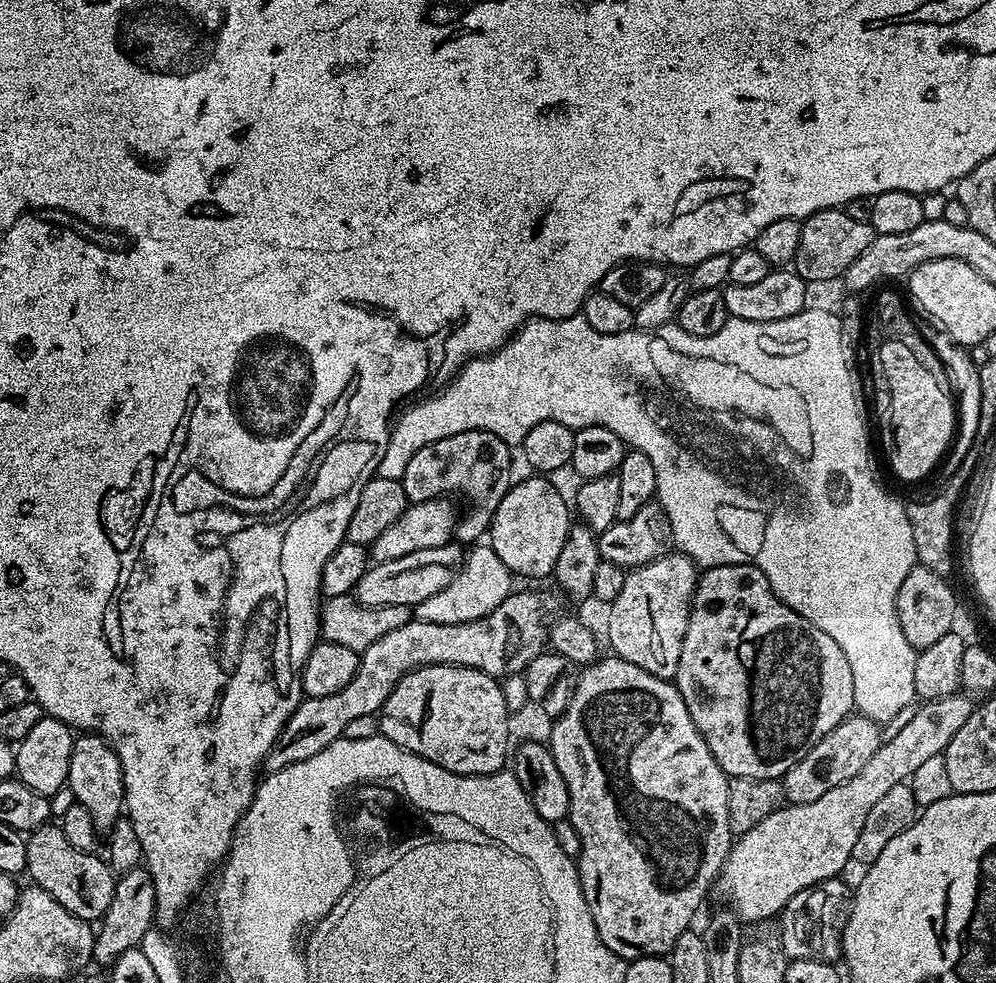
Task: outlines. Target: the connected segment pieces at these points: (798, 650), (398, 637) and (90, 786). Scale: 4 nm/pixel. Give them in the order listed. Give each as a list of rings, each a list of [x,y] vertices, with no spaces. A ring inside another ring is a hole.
[[[719,564],[713,568],[705,568],[699,573],[696,581],[696,593],[692,595],[692,609],[690,610],[690,618],[686,626],[686,638],[682,638],[682,654],[678,658],[678,670],[674,677],[674,683],[676,689],[682,694],[682,702],[686,702],[686,710],[690,710],[690,718],[694,720],[694,726],[702,734],[702,738],[706,742],[710,754],[714,754],[718,766],[722,766],[722,770],[730,778],[737,776],[738,778],[758,778],[759,780],[780,780],[790,770],[790,766],[794,766],[799,762],[815,744],[822,742],[822,738],[826,738],[826,734],[830,734],[830,730],[834,730],[834,726],[838,726],[845,718],[853,715],[856,706],[854,702],[854,674],[850,674],[850,662],[846,662],[846,658],[842,654],[838,642],[834,642],[834,638],[830,638],[830,634],[818,630],[818,626],[806,622],[806,618],[802,618],[797,612],[790,610],[790,606],[786,606],[781,602],[774,594],[774,590],[770,586],[766,574],[762,574],[762,570],[758,570],[753,564]]]
[[[520,590],[511,592],[490,614],[480,615],[470,622],[439,624],[410,619],[398,629],[383,634],[360,653],[354,678],[350,678],[338,694],[301,700],[280,734],[279,747],[288,748],[292,760],[305,760],[318,754],[318,750],[330,746],[330,742],[341,739],[355,720],[363,716],[375,717],[402,677],[427,664],[457,664],[482,670],[487,676],[515,677],[545,651],[548,630],[546,620],[544,624],[543,598],[536,592]]]
[[[80,734],[73,739],[66,788],[72,791],[71,799],[75,803],[86,806],[90,818],[94,818],[97,833],[111,832],[112,827],[122,818],[125,811],[122,762],[118,762],[118,754],[114,754],[112,747],[101,736]]]

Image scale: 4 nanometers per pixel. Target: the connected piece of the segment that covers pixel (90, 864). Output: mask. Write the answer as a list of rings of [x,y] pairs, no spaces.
[[[49,822],[37,828],[27,837],[26,876],[31,883],[46,890],[51,898],[70,910],[79,920],[99,922],[104,919],[110,906],[110,898],[114,898],[114,875],[107,859],[96,857],[92,852],[83,852],[70,842],[66,842],[66,834],[55,823]]]

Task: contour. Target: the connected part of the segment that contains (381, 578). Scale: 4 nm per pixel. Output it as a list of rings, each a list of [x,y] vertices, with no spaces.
[[[453,542],[446,546],[438,546],[434,550],[414,550],[414,554],[402,554],[402,558],[393,558],[390,562],[373,563],[362,574],[354,589],[354,596],[360,604],[368,607],[406,606],[412,608],[426,602],[438,590],[446,590],[450,586],[454,573],[464,563],[465,549]]]

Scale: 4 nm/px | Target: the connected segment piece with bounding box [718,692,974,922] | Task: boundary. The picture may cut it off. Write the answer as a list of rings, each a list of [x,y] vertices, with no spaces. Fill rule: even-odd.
[[[957,692],[946,698],[927,701],[920,707],[922,708],[917,707],[907,717],[909,720],[889,740],[887,737],[881,743],[874,758],[870,758],[870,762],[866,762],[866,766],[862,766],[862,770],[858,770],[854,778],[842,782],[842,786],[834,786],[834,790],[826,790],[826,794],[822,794],[822,798],[816,799],[815,802],[788,804],[776,808],[774,814],[762,818],[758,826],[743,833],[733,843],[731,850],[728,851],[726,862],[720,868],[718,889],[720,888],[721,894],[729,900],[725,901],[731,905],[741,921],[779,917],[780,911],[784,909],[786,902],[790,902],[790,898],[794,898],[794,894],[823,880],[839,877],[840,871],[852,860],[854,842],[858,842],[858,834],[862,832],[866,814],[870,814],[874,802],[878,802],[882,794],[894,790],[894,786],[911,781],[914,770],[918,770],[918,766],[922,766],[930,758],[943,754],[950,738],[954,738],[954,734],[958,734],[959,728],[965,724],[966,718],[970,718],[974,702],[965,693]]]

